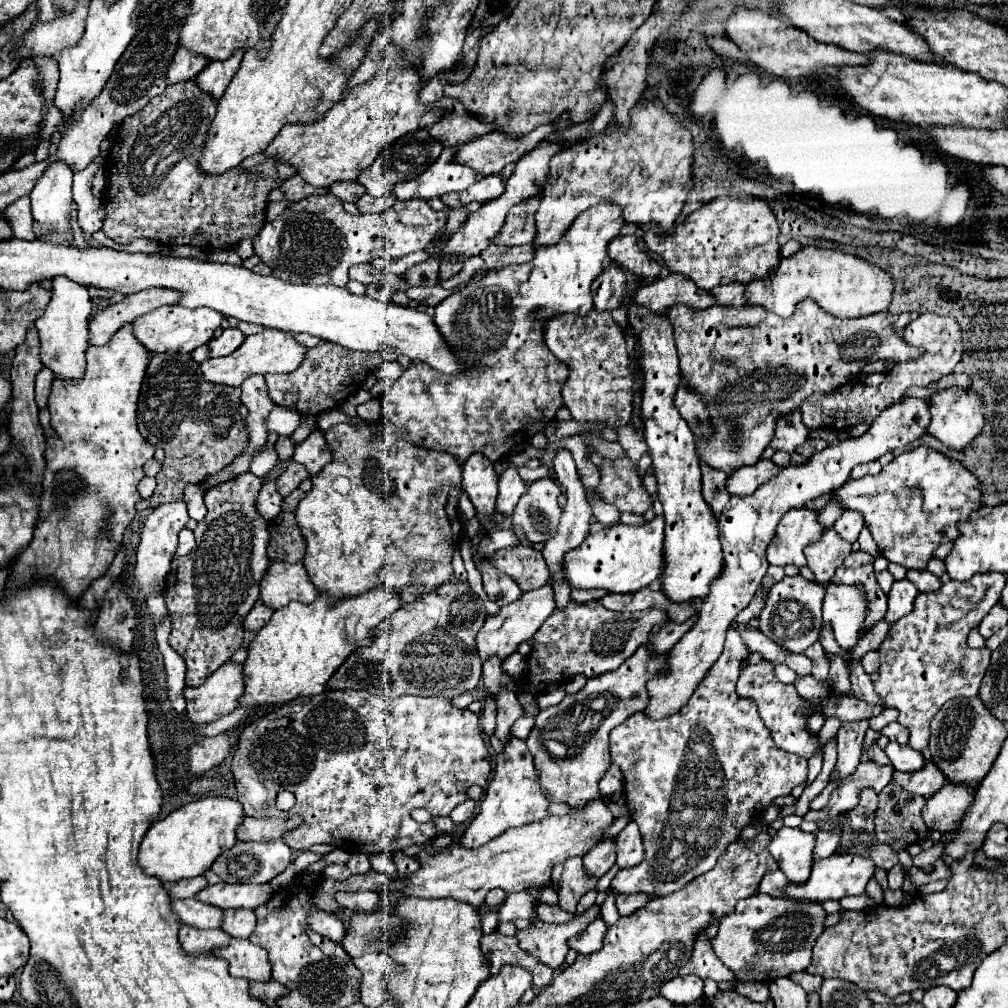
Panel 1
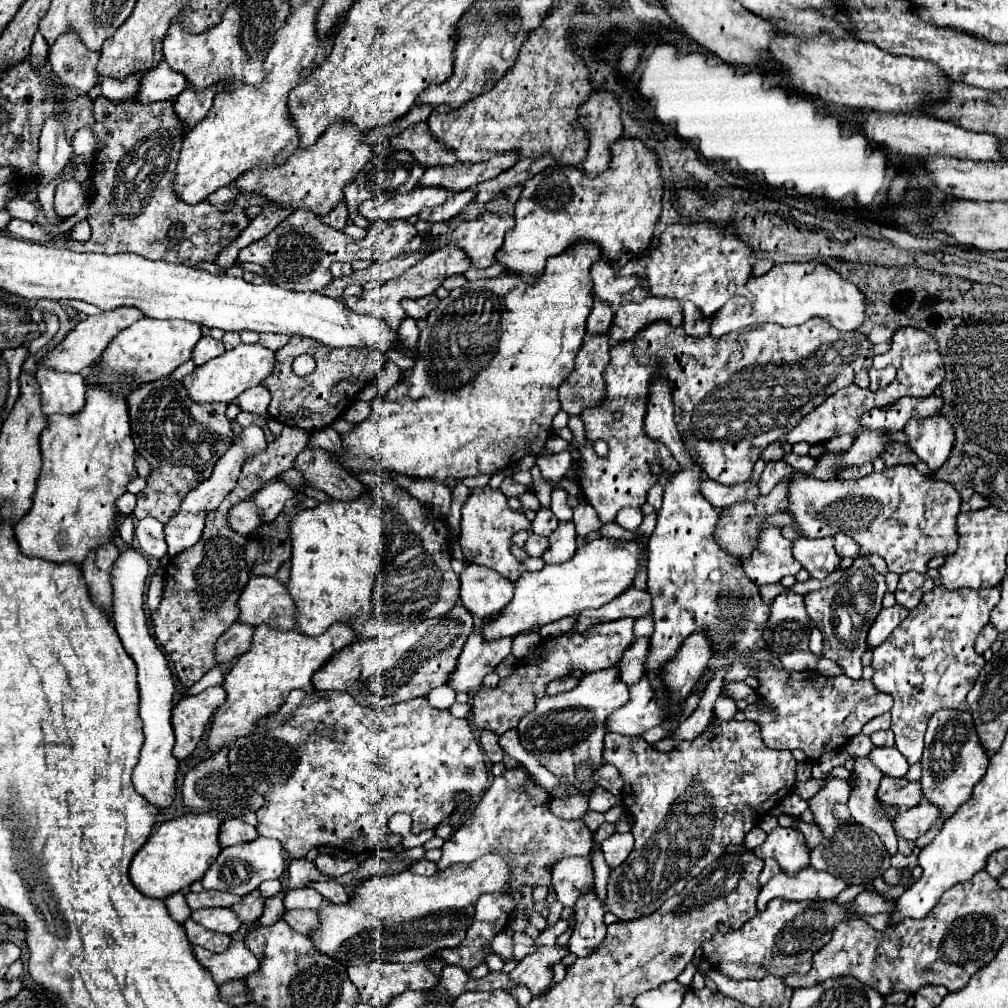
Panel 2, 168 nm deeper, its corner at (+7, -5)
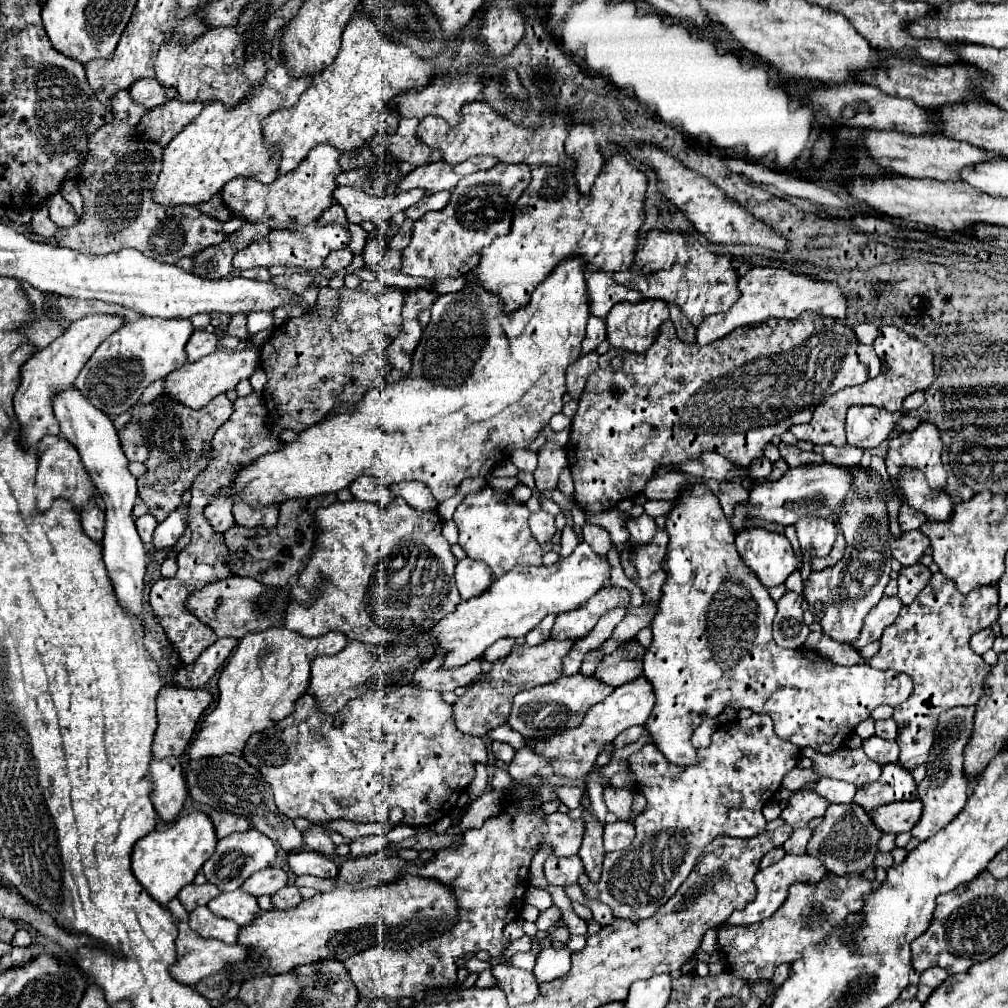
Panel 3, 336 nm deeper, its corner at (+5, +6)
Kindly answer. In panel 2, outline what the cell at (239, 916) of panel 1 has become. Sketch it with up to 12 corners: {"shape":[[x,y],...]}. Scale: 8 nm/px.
{"shape":[[248,893],[232,905],[244,925],[256,923],[264,911],[264,897]]}

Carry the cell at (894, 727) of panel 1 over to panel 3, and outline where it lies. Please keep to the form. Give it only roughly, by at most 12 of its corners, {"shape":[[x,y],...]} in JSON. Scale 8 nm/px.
{"shape":[[876,720],[876,736],[896,738],[896,722]]}

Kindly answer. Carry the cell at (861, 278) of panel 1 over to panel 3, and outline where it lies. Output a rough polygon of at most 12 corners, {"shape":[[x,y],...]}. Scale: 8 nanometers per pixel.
{"shape":[[788,268],[740,276],[740,298],[698,326],[698,344],[812,310],[846,318],[836,282]]}

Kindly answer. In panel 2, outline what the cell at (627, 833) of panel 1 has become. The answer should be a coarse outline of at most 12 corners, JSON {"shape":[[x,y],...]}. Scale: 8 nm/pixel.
{"shape":[[614,833],[602,841],[610,867],[620,865],[634,847],[632,833]]}

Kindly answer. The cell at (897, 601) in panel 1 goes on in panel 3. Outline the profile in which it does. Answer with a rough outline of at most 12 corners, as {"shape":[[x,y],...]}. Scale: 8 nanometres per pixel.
{"shape":[[884,596],[864,618],[858,646],[880,640],[900,610],[898,596]]}

